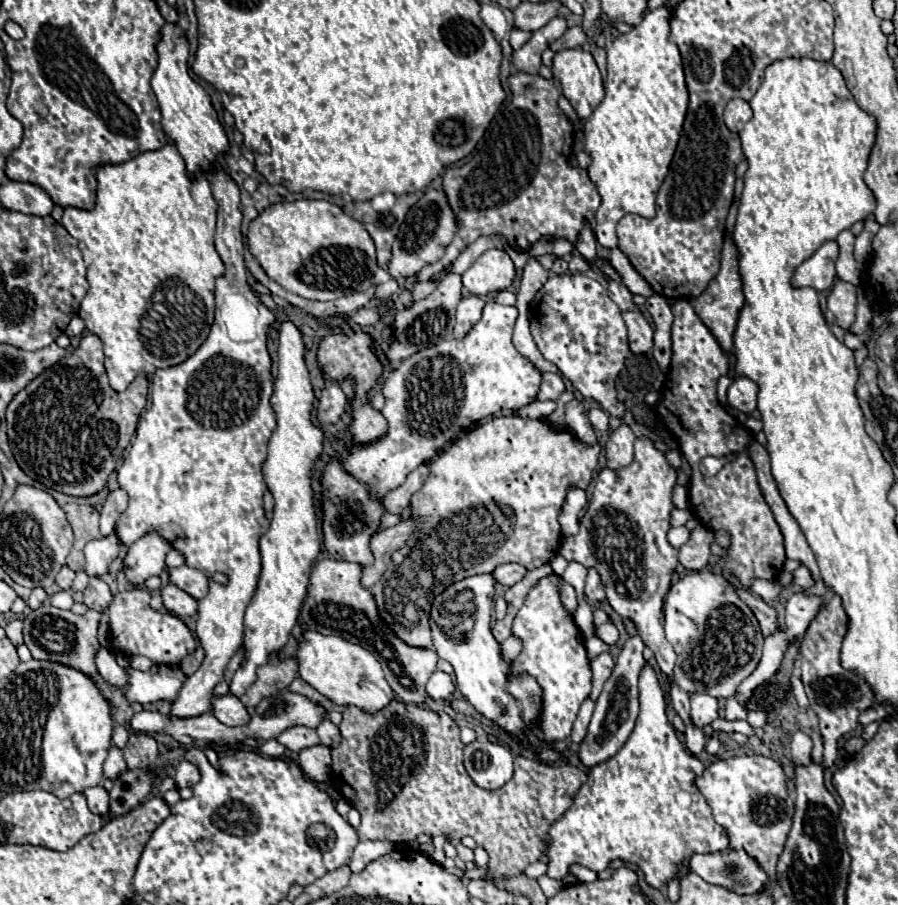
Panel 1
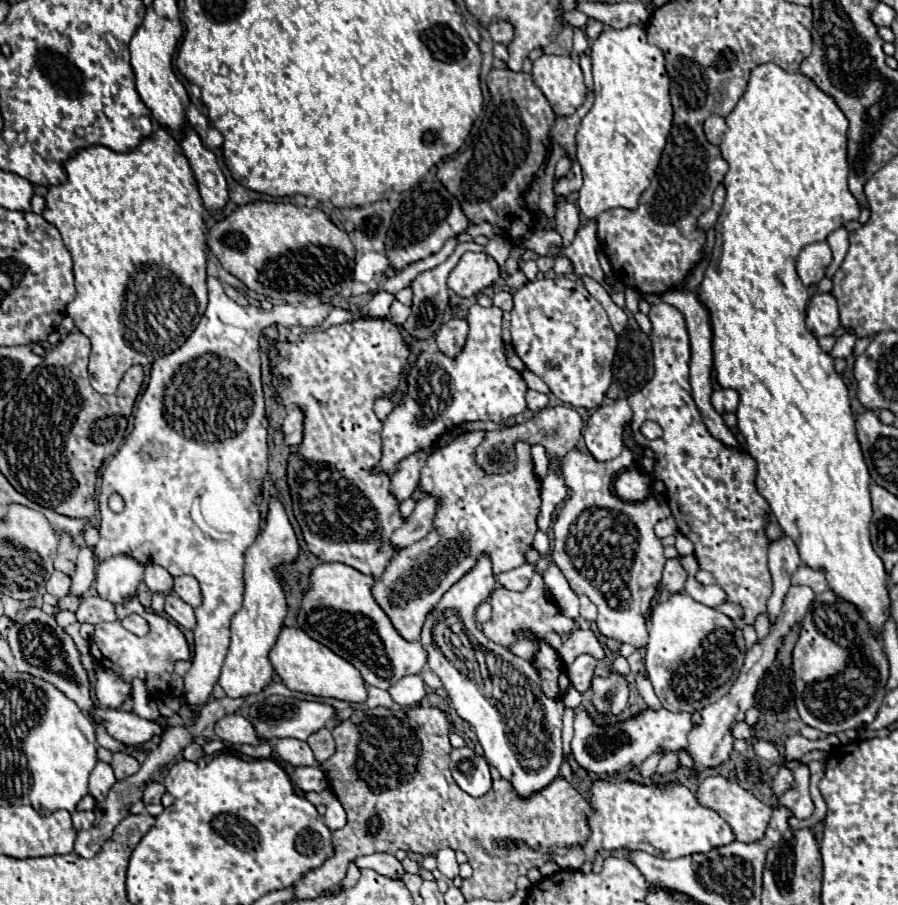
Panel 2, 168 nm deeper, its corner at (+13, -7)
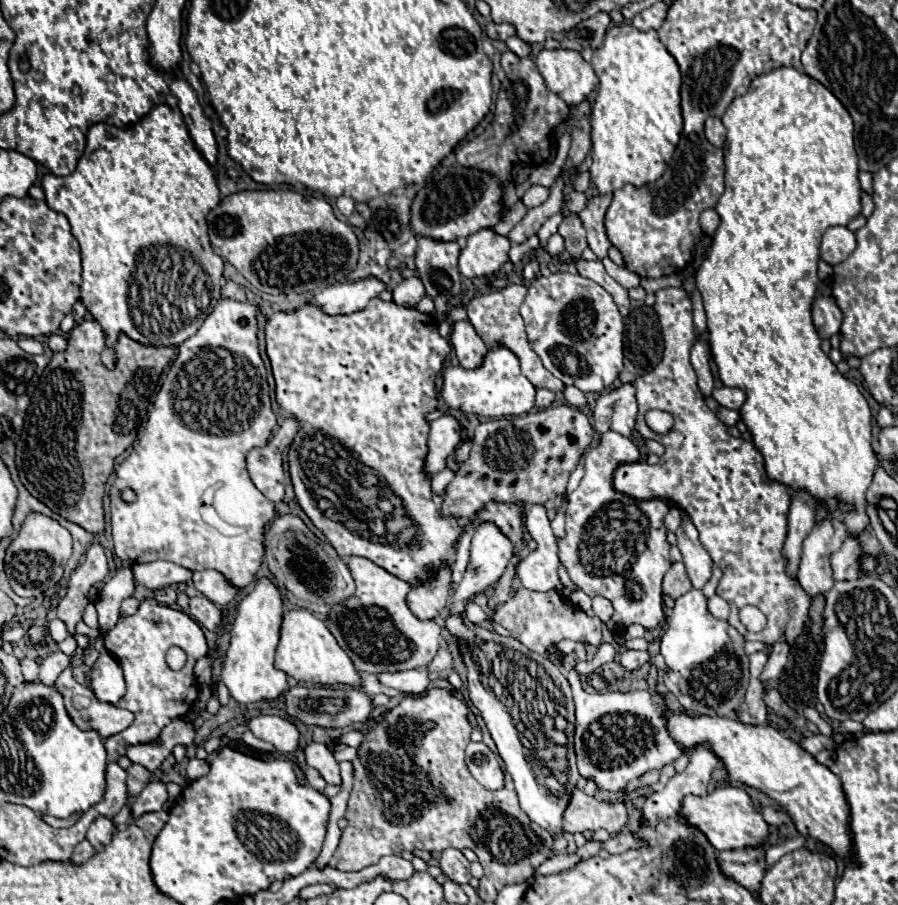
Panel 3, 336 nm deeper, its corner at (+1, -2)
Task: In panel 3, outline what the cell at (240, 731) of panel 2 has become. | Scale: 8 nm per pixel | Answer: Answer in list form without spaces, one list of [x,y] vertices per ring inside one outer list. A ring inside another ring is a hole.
[[[256,716],[248,720],[248,728],[254,736],[270,742],[276,750],[296,756],[300,748],[300,732],[294,722],[280,716]]]

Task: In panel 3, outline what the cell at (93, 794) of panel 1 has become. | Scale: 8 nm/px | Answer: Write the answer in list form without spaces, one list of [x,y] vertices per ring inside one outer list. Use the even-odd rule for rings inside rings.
[[[100,816],[98,820],[94,820],[86,832],[86,840],[90,840],[90,844],[94,844],[94,848],[104,850],[104,846],[110,844],[114,836],[114,824],[110,818]]]

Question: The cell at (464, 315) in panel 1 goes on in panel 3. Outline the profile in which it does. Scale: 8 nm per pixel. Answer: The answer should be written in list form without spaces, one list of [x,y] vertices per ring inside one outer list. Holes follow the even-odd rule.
[[[468,320],[454,322],[450,342],[456,350],[460,366],[466,368],[466,370],[478,368],[478,364],[482,364],[482,360],[488,352],[486,344],[482,342],[482,338],[476,334],[476,330],[472,328],[472,324]]]

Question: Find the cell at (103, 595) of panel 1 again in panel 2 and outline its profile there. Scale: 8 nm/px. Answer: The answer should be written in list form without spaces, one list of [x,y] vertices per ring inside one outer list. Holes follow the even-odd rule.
[[[86,595],[80,599],[80,605],[76,609],[76,619],[80,623],[100,623],[100,621],[116,621],[114,605],[98,595]]]

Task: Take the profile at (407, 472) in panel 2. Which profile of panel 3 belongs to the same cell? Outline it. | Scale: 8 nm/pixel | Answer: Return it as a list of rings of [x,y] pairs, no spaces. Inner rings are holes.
[[[446,414],[430,422],[430,438],[428,438],[428,456],[426,456],[426,472],[430,476],[438,474],[446,468],[446,460],[454,454],[460,438],[460,422],[456,416]]]

